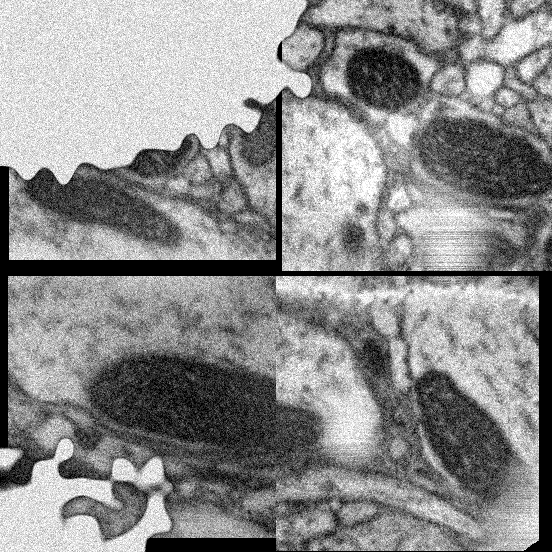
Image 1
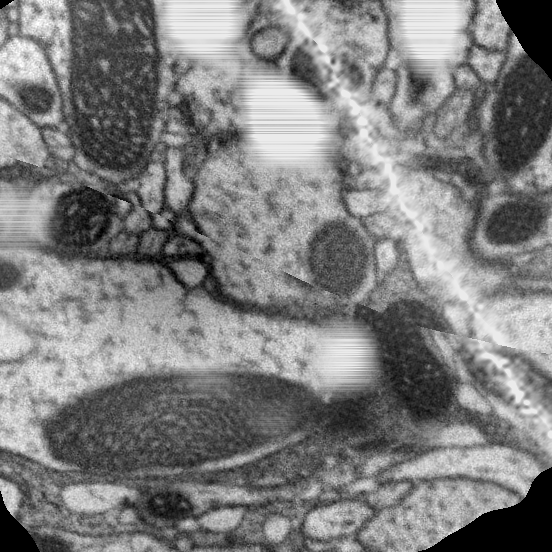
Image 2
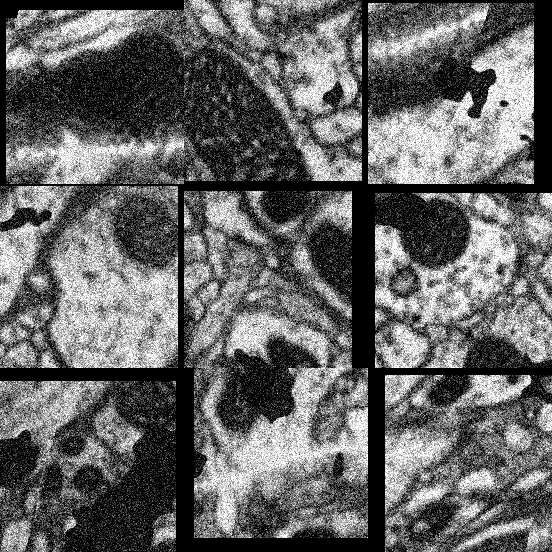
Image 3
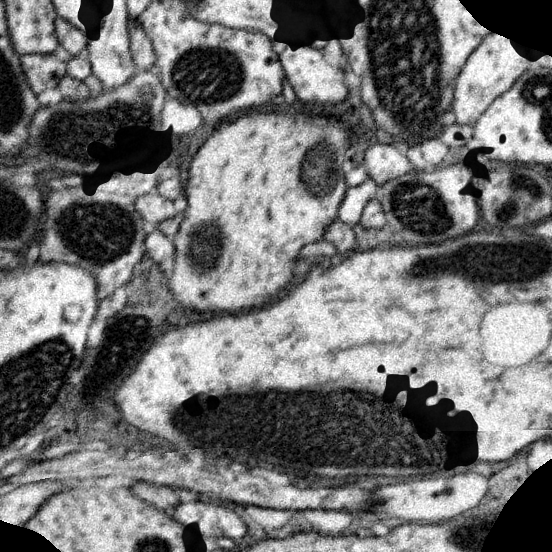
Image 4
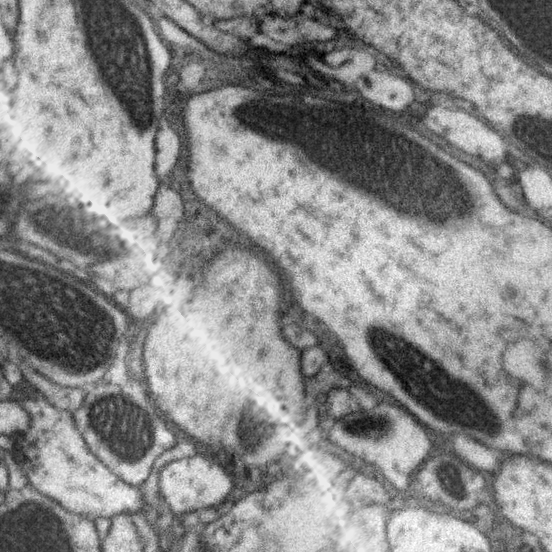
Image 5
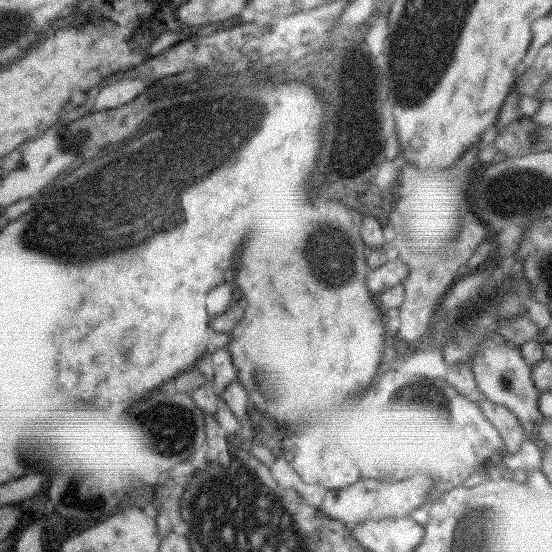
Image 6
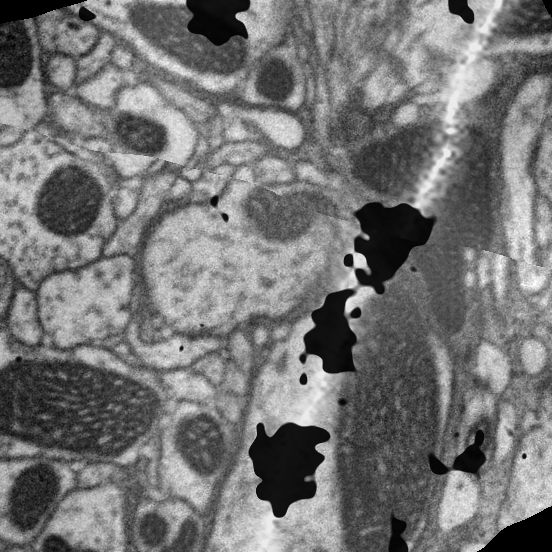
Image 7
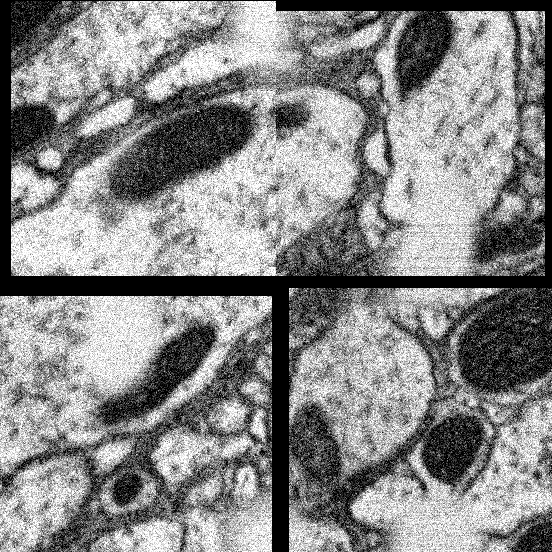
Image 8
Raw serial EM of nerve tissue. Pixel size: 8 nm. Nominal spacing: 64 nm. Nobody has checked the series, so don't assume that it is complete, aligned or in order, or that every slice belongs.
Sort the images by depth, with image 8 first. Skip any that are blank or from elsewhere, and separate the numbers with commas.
8, 5, 1, 4, 6, 2, 3, 7

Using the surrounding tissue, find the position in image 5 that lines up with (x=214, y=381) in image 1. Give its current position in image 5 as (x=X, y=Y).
(x=374, y=188)

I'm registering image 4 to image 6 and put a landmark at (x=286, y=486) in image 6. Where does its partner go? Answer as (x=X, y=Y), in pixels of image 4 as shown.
(x=356, y=77)

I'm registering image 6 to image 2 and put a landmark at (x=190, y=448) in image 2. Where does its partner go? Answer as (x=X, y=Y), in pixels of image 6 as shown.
(x=123, y=174)

